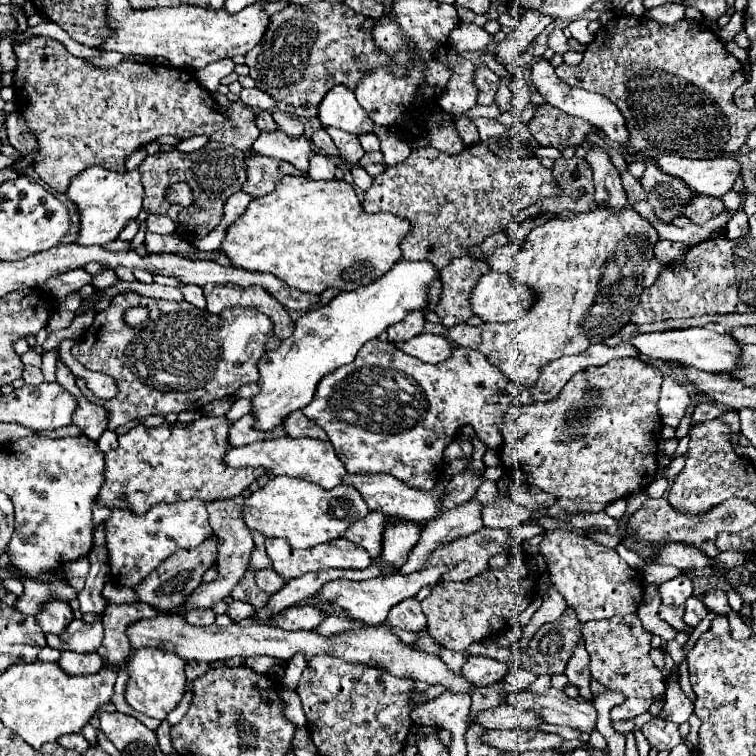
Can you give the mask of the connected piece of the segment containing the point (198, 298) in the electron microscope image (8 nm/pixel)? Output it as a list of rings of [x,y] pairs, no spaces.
[[[182,285],[180,291],[184,293],[184,299],[188,303],[192,303],[198,309],[206,309],[206,299],[204,299],[204,293],[202,293],[200,287],[196,287],[196,285]]]

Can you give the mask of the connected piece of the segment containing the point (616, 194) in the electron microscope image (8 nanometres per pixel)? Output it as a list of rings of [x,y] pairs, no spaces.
[[[600,147],[588,151],[586,161],[594,171],[594,185],[596,185],[596,203],[610,207],[614,213],[628,207],[626,191],[620,183],[620,175],[612,165],[608,153]]]

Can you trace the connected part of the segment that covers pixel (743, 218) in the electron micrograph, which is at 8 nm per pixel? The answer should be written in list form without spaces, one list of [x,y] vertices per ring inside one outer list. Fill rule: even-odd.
[[[740,209],[740,211],[734,213],[734,217],[728,221],[726,237],[728,237],[728,239],[740,239],[740,237],[744,237],[748,231],[750,231],[750,227],[748,227],[748,215]]]

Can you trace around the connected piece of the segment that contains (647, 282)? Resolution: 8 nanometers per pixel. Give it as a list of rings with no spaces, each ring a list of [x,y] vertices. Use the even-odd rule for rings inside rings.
[[[654,261],[654,263],[650,263],[648,267],[646,267],[646,271],[644,271],[644,281],[642,281],[642,285],[644,287],[650,287],[650,285],[654,285],[654,281],[658,279],[658,273],[660,273],[660,263],[658,261]]]

